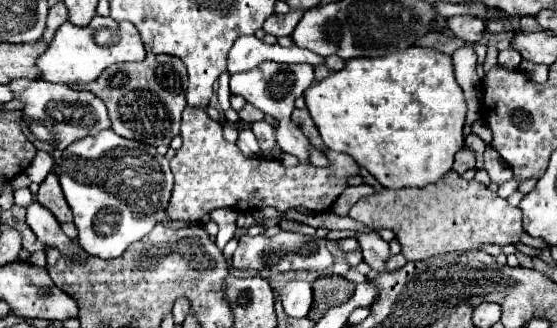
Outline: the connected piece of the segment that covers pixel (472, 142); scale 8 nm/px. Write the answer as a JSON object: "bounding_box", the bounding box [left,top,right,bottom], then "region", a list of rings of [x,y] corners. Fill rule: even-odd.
{"bounding_box":[465,132,486,170],"region":[[[471,132],[465,138],[465,146],[475,153],[476,170],[480,170],[481,167],[483,167],[483,154],[486,149],[485,142],[480,137]]]}

